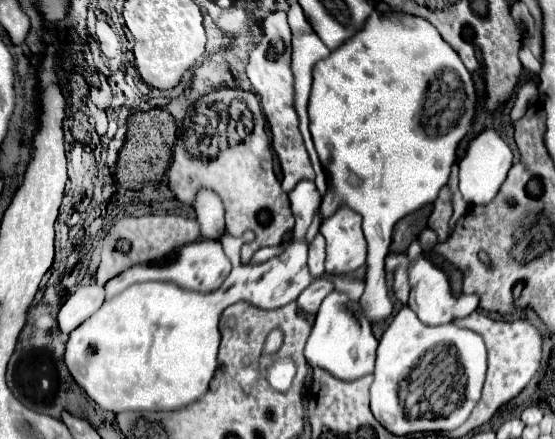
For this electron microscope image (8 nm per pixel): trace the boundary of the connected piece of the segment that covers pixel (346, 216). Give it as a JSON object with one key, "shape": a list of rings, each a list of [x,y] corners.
{"shape":[[[345,204],[321,224],[327,240],[327,272],[351,272],[365,264],[367,242],[361,232],[361,216]]]}

